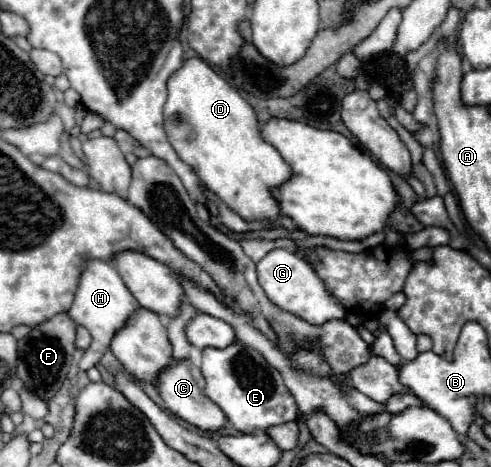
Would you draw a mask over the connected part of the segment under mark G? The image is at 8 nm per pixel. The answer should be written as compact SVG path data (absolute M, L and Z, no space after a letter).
M272 249L258 261L258 281L274 305L312 325L344 319L348 313L344 307L340 307L340 301L324 287L324 281L316 275L316 269L306 259L288 249Z

